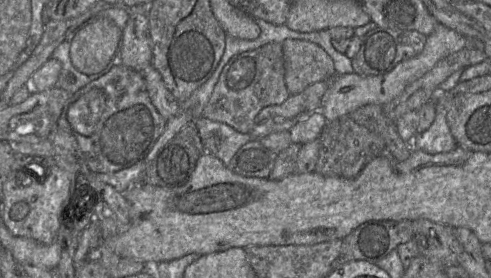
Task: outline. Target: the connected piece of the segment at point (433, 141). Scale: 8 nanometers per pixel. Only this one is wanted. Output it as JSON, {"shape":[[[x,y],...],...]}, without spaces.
{"shape":[[[437,108],[433,123],[425,131],[417,133],[411,143],[413,148],[430,154],[454,150],[458,144],[450,131],[446,111],[443,108]]]}

